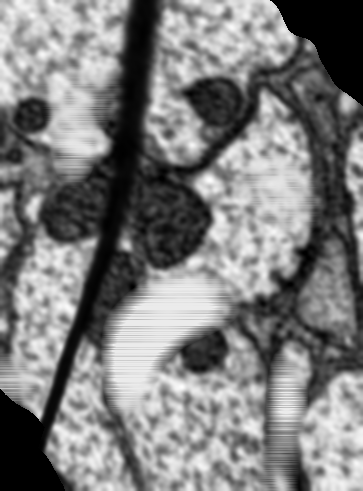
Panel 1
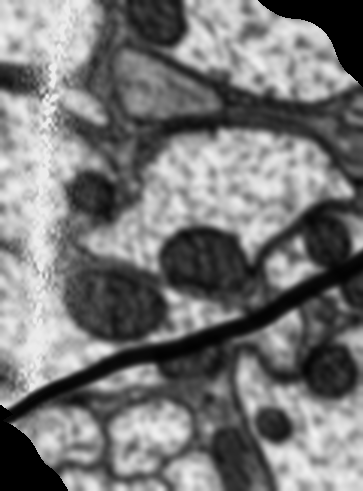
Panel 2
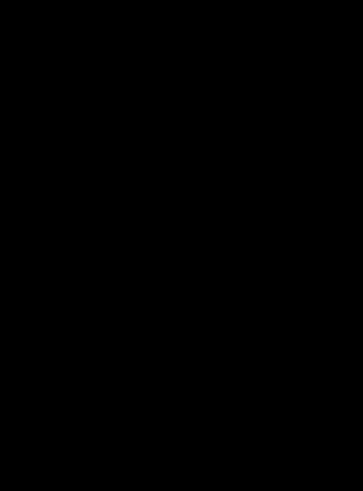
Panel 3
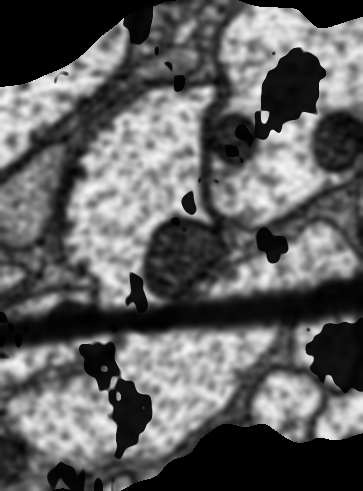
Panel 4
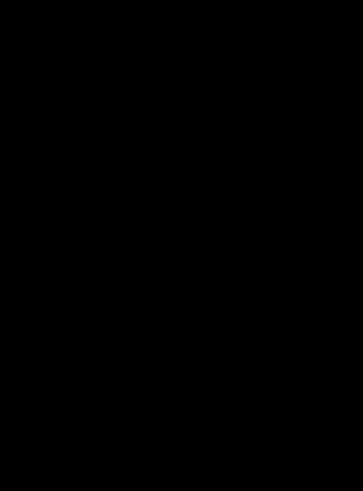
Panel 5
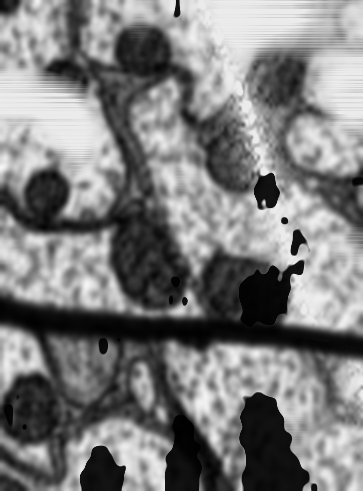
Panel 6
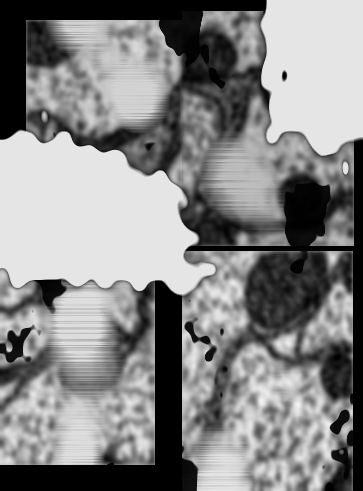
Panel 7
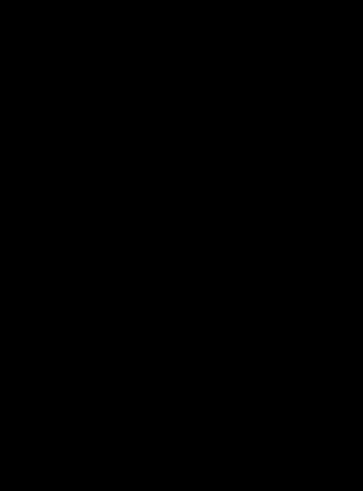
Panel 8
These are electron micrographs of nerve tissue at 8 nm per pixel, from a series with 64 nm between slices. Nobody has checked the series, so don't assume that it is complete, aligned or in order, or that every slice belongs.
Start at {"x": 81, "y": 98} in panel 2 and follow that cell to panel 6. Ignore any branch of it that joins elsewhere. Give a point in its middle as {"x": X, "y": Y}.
{"x": 141, "y": 382}

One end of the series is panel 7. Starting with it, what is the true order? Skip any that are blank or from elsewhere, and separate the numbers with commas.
7, 6, 2, 4, 1

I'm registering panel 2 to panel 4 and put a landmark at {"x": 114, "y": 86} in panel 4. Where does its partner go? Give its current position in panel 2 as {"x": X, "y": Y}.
{"x": 293, "y": 112}

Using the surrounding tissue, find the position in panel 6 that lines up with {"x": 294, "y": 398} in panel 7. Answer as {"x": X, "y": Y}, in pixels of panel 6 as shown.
{"x": 237, "y": 351}

